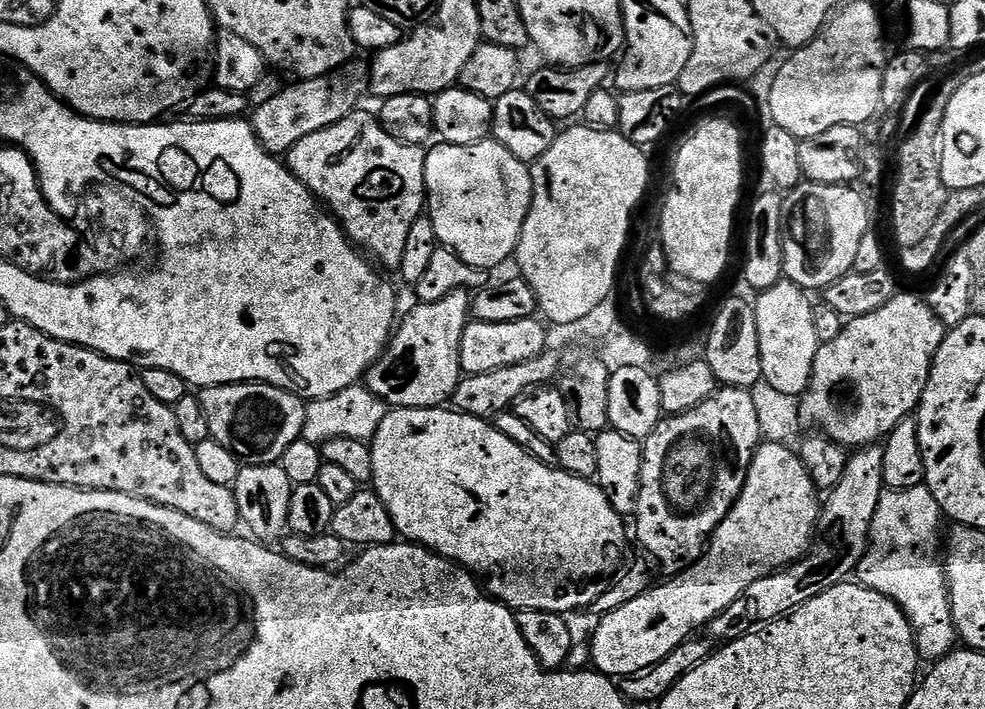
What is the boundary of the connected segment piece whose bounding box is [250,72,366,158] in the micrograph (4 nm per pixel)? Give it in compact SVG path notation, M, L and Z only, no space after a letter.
M352 72L345 80L336 80L335 75L319 76L313 80L292 82L289 88L273 94L269 100L264 100L255 108L250 116L250 123L260 145L273 156L283 157L306 134L314 134L318 130L326 130L342 118L346 118L357 107L360 95L366 92L366 76L360 72Z

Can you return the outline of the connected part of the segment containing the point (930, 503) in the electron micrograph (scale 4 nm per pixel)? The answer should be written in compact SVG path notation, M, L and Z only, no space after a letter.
M927 486L910 490L887 489L880 495L868 549L854 573L859 583L865 584L870 590L878 590L878 594L886 594L886 598L890 598L904 611L916 634L916 649L928 662L943 660L958 644L952 617L952 597L948 595L948 579L944 573L944 565L940 561L942 556L940 520L942 521L940 507Z

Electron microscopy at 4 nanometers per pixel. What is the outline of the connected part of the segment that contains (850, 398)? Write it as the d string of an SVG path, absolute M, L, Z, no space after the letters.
M901 291L890 298L882 310L862 314L848 320L834 342L821 344L814 358L814 370L808 389L799 397L799 423L815 430L839 444L845 450L859 450L883 441L895 430L898 422L917 411L926 382L930 378L932 359L942 346L946 329L942 321L930 310L927 299Z

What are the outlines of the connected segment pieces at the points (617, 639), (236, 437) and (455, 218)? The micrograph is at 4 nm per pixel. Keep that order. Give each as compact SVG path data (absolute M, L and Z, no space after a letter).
M761 443L754 458L750 462L750 470L746 474L746 482L742 486L742 494L734 502L734 506L726 514L726 518L716 528L716 533L704 555L689 564L683 572L675 573L665 584L649 587L638 598L618 606L612 612L603 613L596 624L596 633L590 637L592 646L591 667L609 678L627 678L636 676L638 670L646 670L674 650L684 640L691 640L699 630L707 629L726 606L738 602L754 582L766 578L772 572L787 568L804 557L812 547L818 532L822 496L811 480L808 469L799 455L789 445Z
M249 382L246 384L219 384L213 388L205 388L199 393L200 405L206 414L206 422L210 422L211 439L222 442L226 450L230 450L245 465L274 464L286 454L286 446L290 442L301 439L306 422L306 404L293 392L275 388L272 384Z
M489 138L471 144L470 146L454 146L443 142L437 143L437 148L429 147L424 157L424 190L426 193L426 214L430 218L430 222L434 222L434 234L437 241L443 247L449 248L454 254L458 254L458 258L462 258L462 262L466 262L475 268L485 270L493 270L499 264L504 264L513 259L516 254L516 247L520 241L522 234L522 226L526 222L526 214L532 205L532 170L525 161L514 158L514 154L510 154L510 150L506 150L506 146L502 146L494 138Z

